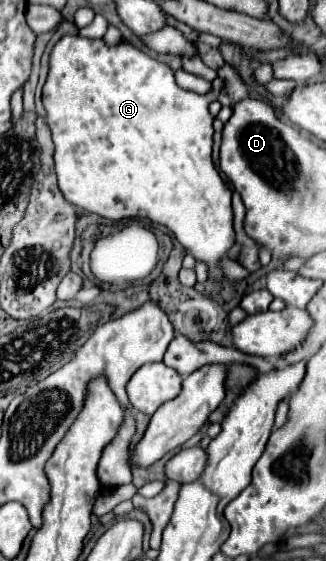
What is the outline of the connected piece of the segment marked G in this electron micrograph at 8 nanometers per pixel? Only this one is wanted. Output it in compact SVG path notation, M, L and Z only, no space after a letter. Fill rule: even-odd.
M62 35L60 41L56 41L56 45L50 51L50 69L48 69L48 79L44 83L42 89L42 103L46 109L46 123L52 129L52 139L56 145L56 153L54 153L54 161L56 161L56 173L58 173L58 187L62 189L64 197L90 213L96 213L104 219L110 221L120 221L120 219L132 219L132 217L146 217L154 223L166 225L170 231L174 231L176 239L186 247L186 251L200 263L204 263L208 267L208 277L212 281L224 281L224 275L220 271L220 261L224 261L228 257L228 249L232 249L232 245L236 243L236 231L234 231L234 211L232 211L232 191L222 183L218 171L214 169L214 161L212 161L212 145L214 145L214 115L210 113L208 105L210 105L212 97L210 95L198 95L194 91L186 91L182 89L176 79L174 79L174 71L146 55L144 51L140 51L138 47L134 47L132 43L128 43L126 39L122 39L116 45L106 45L104 39L86 39L80 35Z

